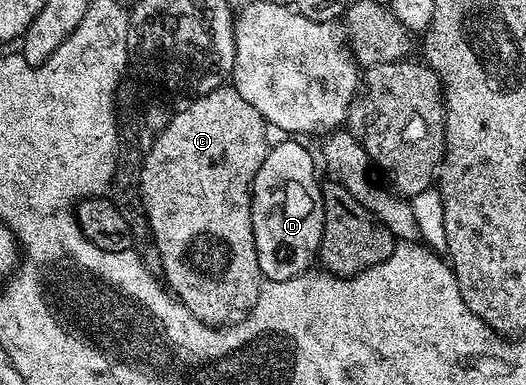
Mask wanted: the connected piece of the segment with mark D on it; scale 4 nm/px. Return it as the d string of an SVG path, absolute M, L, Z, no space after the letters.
M289 138L285 142L274 145L268 151L265 162L261 162L261 170L257 170L257 174L251 183L251 229L253 230L253 242L257 250L257 262L259 263L259 275L264 281L288 280L294 276L302 276L316 263L319 243L321 242L321 234L323 233L323 189L321 180L315 177L315 164L317 168L317 160L307 153L307 148L303 144L298 144L298 139Z

